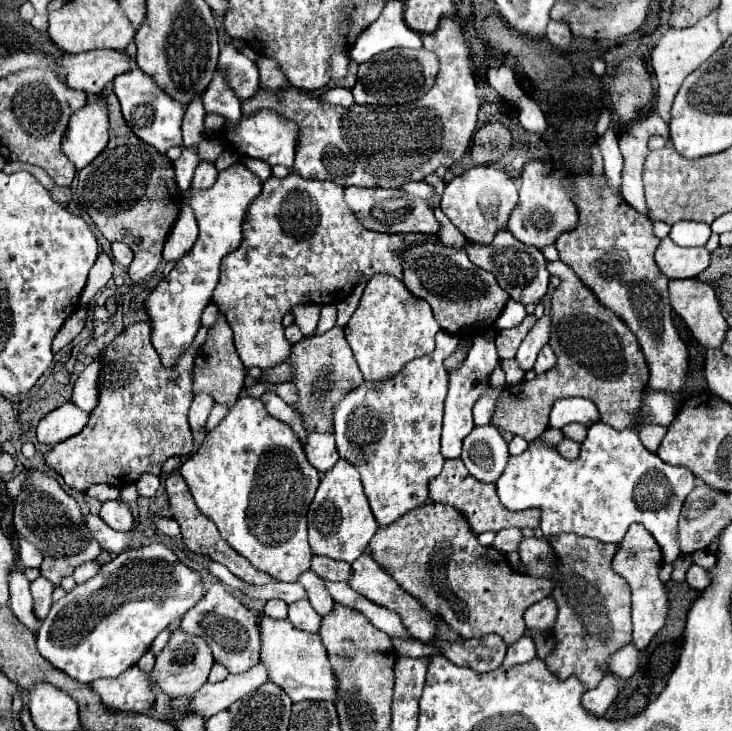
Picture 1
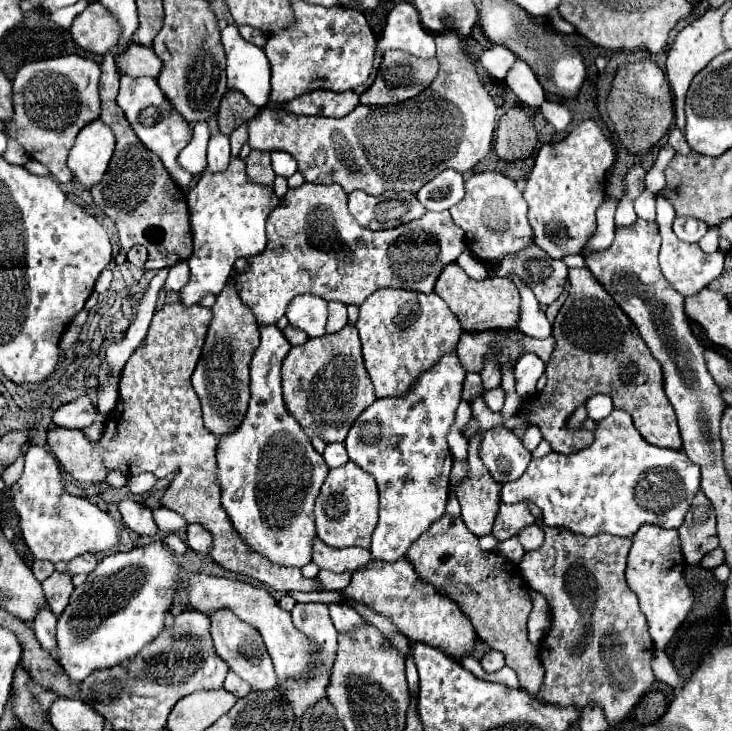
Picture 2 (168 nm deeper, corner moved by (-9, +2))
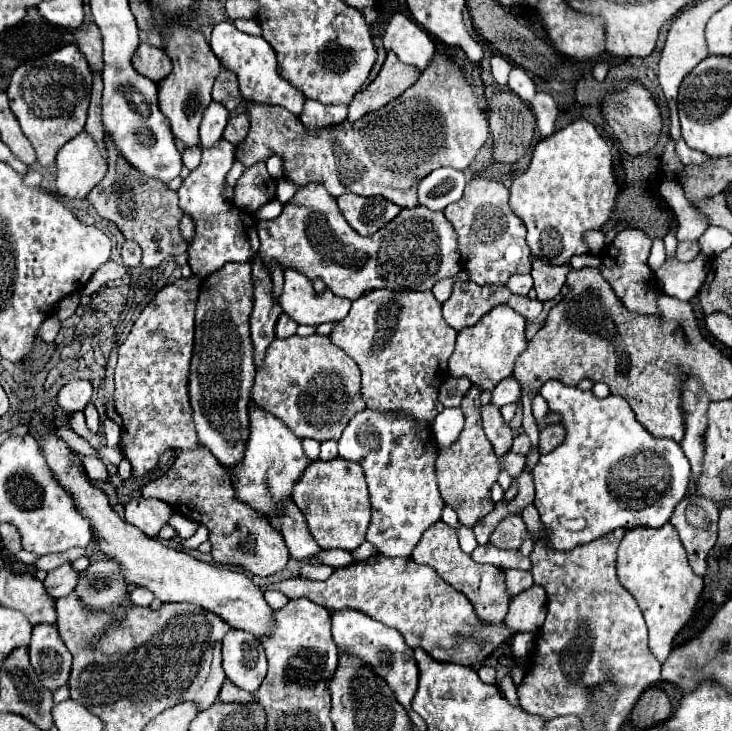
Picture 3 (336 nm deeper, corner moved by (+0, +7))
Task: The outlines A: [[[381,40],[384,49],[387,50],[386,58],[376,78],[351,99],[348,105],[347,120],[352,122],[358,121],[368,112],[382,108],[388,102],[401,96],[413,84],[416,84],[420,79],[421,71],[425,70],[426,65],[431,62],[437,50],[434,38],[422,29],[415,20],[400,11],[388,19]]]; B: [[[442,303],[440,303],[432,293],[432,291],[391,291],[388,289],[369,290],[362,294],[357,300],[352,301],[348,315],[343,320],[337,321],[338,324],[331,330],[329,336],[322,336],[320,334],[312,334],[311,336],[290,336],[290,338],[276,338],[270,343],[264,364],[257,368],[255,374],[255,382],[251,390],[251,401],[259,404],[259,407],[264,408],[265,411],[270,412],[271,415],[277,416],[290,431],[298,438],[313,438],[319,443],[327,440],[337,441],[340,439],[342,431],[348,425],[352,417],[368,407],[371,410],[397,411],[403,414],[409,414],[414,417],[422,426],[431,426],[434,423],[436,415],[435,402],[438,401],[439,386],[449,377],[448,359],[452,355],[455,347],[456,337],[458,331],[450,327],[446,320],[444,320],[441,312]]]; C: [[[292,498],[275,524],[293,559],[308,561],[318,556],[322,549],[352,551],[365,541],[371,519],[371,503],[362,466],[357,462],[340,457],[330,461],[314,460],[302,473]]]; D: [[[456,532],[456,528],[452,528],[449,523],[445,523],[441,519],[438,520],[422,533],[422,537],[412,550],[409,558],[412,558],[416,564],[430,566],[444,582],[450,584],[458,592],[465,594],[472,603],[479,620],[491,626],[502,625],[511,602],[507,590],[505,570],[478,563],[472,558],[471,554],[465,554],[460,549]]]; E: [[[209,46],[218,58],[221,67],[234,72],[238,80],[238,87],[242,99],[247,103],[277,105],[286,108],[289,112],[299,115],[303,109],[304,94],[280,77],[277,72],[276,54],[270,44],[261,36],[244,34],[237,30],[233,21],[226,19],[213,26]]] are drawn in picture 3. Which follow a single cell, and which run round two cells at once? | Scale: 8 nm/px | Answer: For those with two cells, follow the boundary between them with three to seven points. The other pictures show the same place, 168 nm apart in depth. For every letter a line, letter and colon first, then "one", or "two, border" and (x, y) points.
A: two, border (387, 51), (392, 51), (405, 63), (416, 65), (421, 70)
B: two, border (329, 336), (357, 366), (360, 373), (361, 395), (367, 406)
C: two, border (293, 500), (293, 503), (305, 519), (305, 524), (311, 536), (322, 548)
D: one
E: one

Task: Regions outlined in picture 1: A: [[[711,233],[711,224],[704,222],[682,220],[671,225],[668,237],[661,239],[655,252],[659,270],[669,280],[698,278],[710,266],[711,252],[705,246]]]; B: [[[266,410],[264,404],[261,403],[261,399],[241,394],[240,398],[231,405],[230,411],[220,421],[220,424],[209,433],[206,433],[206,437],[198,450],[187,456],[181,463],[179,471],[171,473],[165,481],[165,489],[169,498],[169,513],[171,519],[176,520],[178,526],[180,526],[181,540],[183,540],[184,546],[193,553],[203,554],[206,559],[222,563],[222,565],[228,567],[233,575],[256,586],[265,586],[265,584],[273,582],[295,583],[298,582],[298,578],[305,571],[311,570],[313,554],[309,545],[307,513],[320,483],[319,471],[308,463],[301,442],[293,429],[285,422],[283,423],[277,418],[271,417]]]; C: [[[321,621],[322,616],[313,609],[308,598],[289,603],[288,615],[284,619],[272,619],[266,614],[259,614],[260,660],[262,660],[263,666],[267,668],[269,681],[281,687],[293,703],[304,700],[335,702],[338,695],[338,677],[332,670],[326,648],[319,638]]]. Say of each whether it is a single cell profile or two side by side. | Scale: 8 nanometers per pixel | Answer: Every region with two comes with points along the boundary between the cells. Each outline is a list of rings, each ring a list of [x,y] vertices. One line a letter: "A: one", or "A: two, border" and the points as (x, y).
A: two, border (667, 238), (680, 246), (704, 246)
B: two, border (179, 471), (195, 506), (213, 522), (225, 541), (258, 570), (269, 574), (275, 581)
C: two, border (287, 617), (297, 628), (318, 634)

